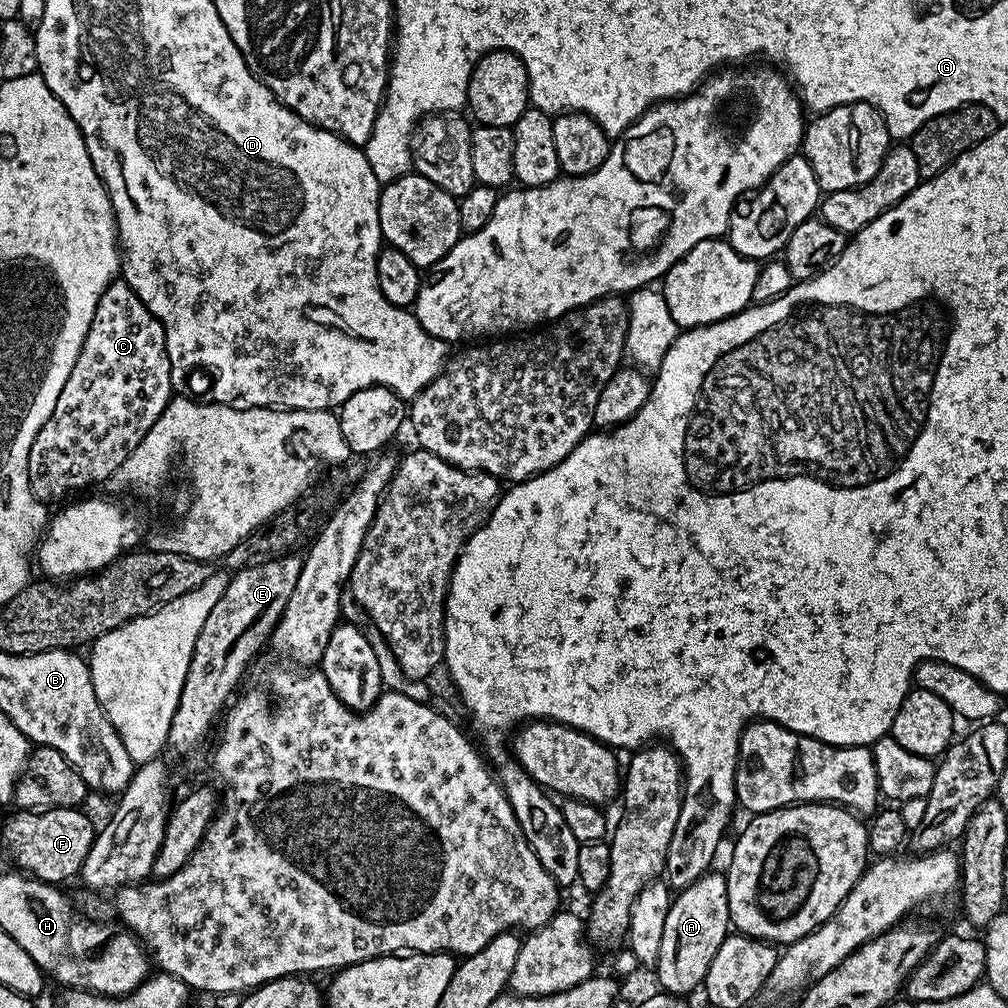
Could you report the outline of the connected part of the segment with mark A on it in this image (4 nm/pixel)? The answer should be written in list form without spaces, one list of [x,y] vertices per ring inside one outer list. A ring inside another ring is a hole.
[[[709,870],[703,876],[699,876],[694,883],[688,888],[677,891],[675,893],[670,910],[666,914],[666,926],[662,929],[662,950],[658,950],[658,958],[654,965],[656,976],[660,979],[659,987],[666,992],[675,992],[677,994],[689,994],[701,987],[706,978],[706,974],[710,970],[710,962],[714,962],[714,954],[718,954],[718,946],[722,946],[722,942],[730,935],[730,910],[728,909],[728,877],[723,871]]]

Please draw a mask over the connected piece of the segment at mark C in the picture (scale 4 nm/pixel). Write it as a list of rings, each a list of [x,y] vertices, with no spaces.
[[[117,278],[98,298],[78,362],[74,362],[66,386],[55,393],[56,405],[48,421],[35,429],[36,437],[27,456],[32,492],[39,500],[51,504],[92,484],[109,481],[173,396],[162,322],[146,310],[123,278]]]

